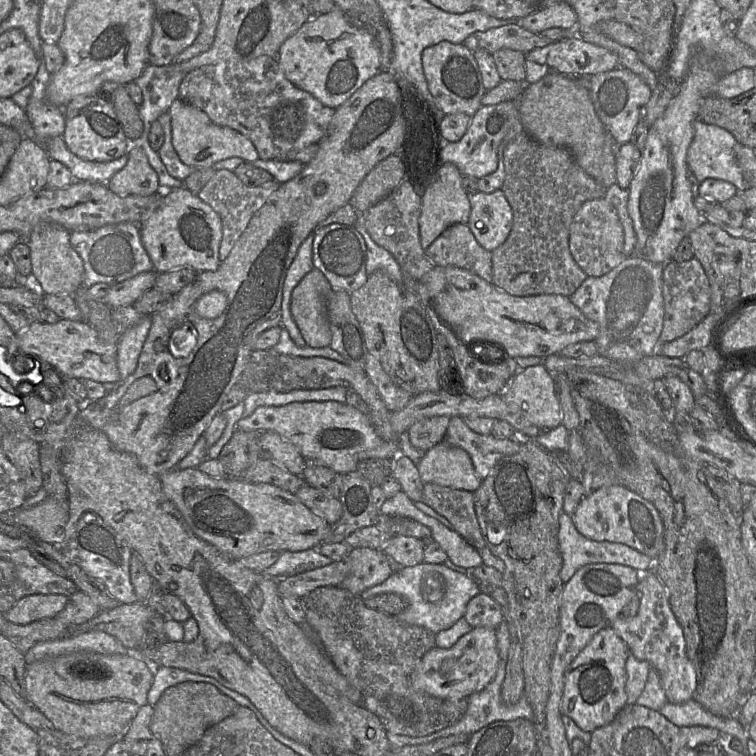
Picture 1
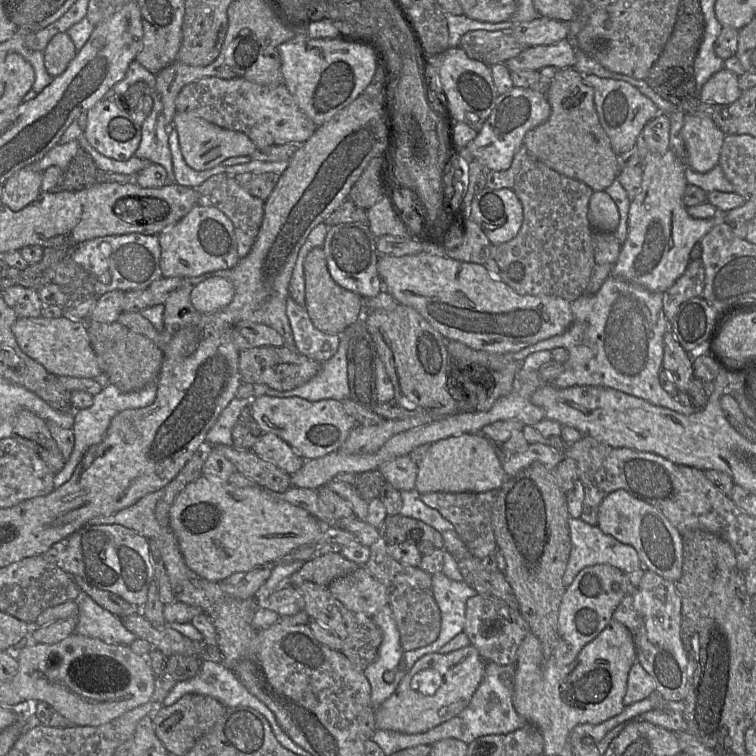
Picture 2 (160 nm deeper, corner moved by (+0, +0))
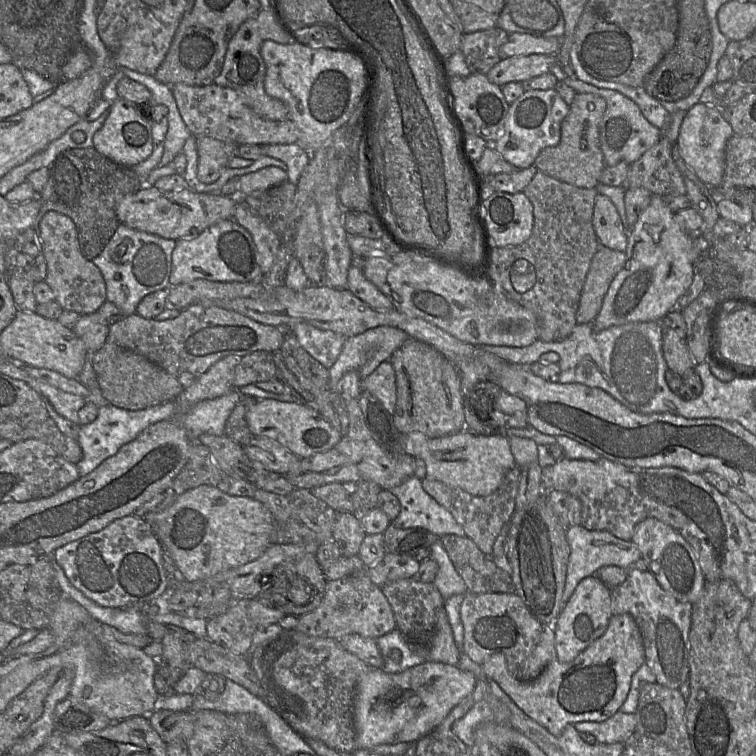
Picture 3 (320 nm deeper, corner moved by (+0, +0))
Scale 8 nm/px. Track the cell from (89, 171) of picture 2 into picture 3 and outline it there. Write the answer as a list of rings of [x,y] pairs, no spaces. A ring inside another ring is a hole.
[[[94,147],[66,150],[48,168],[48,182],[36,196],[41,208],[33,227],[38,231],[43,216],[50,211],[68,216],[75,224],[81,254],[92,261],[104,250],[120,225],[117,205],[126,195],[141,189],[140,180],[132,168],[113,162]]]

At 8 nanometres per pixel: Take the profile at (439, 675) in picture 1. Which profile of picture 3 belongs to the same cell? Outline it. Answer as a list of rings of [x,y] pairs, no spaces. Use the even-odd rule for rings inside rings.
[[[425,661],[401,673],[388,674],[381,668],[369,668],[359,678],[353,706],[357,749],[371,749],[381,744],[414,744],[433,731],[464,698],[473,693],[476,676],[458,665]]]

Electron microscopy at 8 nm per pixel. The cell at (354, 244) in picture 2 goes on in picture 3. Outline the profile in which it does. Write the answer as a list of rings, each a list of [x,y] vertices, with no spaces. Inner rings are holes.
[[[354,257],[348,269],[346,288],[377,311],[385,312],[394,308],[390,299],[364,276],[359,261]]]

